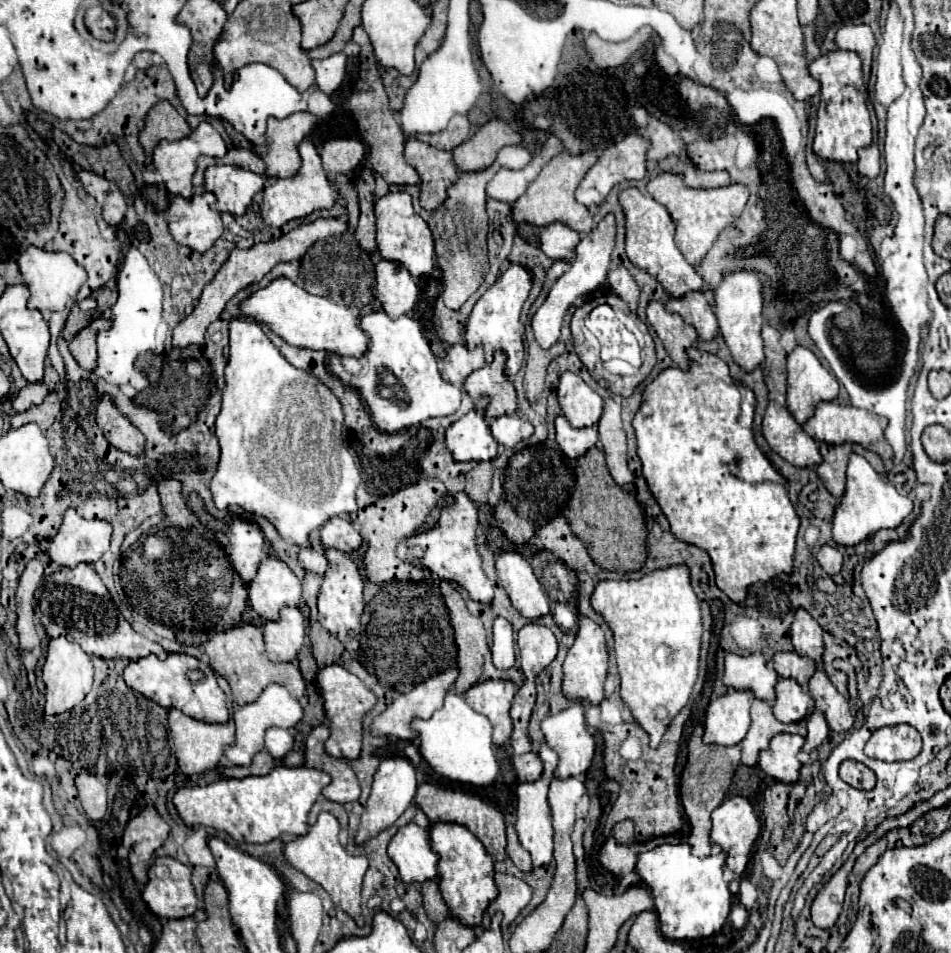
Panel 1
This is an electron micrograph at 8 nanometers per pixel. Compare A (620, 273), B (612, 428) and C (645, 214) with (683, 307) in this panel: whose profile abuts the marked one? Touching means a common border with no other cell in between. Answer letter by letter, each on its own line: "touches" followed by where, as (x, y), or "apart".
A: apart
B: apart
C: touches (687, 294)

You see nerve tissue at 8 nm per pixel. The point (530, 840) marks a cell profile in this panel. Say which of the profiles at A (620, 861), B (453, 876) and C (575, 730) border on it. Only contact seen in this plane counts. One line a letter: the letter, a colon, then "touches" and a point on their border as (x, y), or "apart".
A: apart
B: apart
C: touches (551, 748)

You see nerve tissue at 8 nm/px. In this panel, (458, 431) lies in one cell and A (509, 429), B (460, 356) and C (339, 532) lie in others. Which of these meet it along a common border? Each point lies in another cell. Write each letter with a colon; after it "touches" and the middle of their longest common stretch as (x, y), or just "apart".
A: touches (491, 433)
B: apart
C: apart

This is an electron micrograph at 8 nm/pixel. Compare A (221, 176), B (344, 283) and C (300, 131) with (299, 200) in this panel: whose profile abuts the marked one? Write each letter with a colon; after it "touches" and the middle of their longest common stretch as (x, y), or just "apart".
A: touches (263, 187)
B: touches (337, 190)
C: touches (300, 165)

